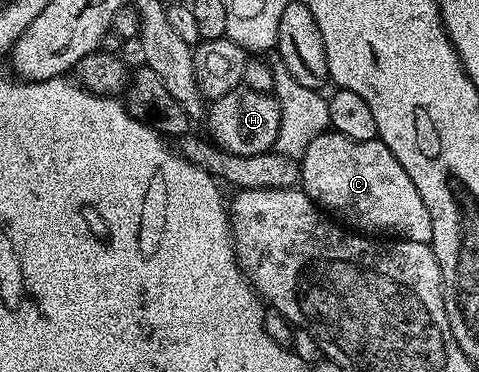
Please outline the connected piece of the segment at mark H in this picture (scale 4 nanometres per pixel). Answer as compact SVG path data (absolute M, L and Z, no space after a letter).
M243 86L213 100L204 115L204 124L210 130L209 138L223 151L233 155L259 155L271 150L277 139L280 121L281 105L273 94L256 93L256 89Z

